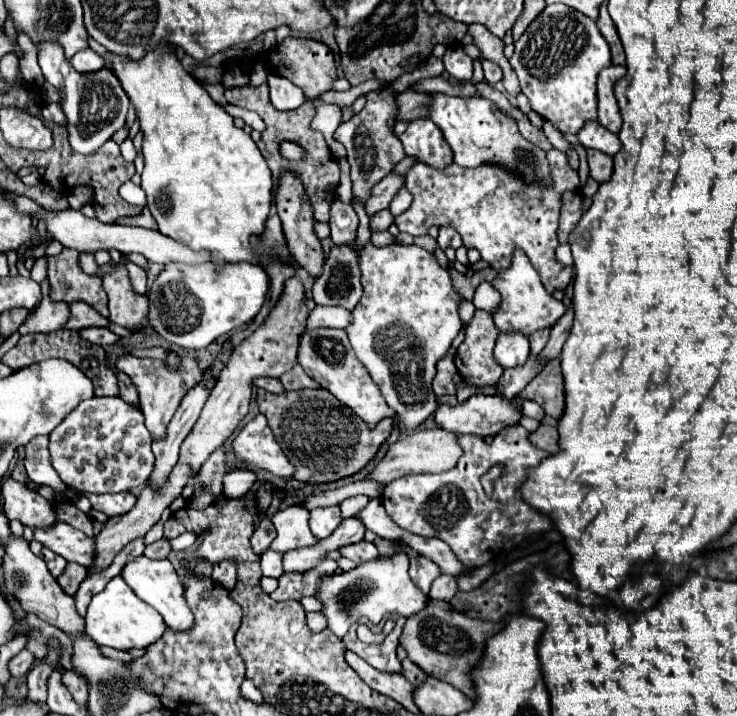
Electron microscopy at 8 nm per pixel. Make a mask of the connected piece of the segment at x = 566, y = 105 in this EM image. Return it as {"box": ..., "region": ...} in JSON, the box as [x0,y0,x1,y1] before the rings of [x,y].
{"box":[510,3,612,135],"region":[[[564,3],[548,5],[528,25],[528,29],[522,33],[522,37],[514,43],[514,47],[516,49],[514,49],[514,55],[510,57],[510,65],[520,79],[522,93],[528,97],[532,111],[536,111],[542,119],[550,121],[558,131],[574,133],[574,135],[582,129],[582,125],[598,119],[598,115],[596,115],[596,111],[598,111],[596,109],[598,107],[596,105],[596,81],[598,81],[598,73],[602,69],[606,69],[606,65],[612,65],[612,61],[610,61],[610,47],[590,17],[578,13],[576,9],[572,9]]]}

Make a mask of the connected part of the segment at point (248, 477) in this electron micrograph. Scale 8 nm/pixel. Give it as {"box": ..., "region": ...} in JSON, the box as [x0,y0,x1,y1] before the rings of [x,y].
{"box":[224,469,258,499],"region":[[[230,469],[224,475],[224,497],[240,499],[254,487],[256,481],[258,481],[256,473],[248,469]]]}

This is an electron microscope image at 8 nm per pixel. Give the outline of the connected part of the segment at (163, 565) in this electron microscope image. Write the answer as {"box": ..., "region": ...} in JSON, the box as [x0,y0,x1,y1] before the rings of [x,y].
{"box":[122,555,194,631],"region":[[[140,555],[138,559],[126,563],[124,571],[122,571],[122,579],[132,587],[132,591],[146,601],[148,605],[152,605],[162,617],[164,623],[174,629],[174,631],[190,631],[190,627],[194,625],[194,615],[184,599],[184,587],[172,567],[172,563],[168,559],[156,561],[156,559],[148,559],[144,555]]]}

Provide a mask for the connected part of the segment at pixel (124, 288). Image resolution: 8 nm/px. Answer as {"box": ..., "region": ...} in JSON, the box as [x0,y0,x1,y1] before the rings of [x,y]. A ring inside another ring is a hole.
{"box":[102,255,148,329],"region":[[[122,255],[122,261],[116,265],[114,271],[102,275],[102,287],[104,285],[112,323],[128,329],[142,329],[148,313],[148,299],[140,293],[134,293],[128,279],[126,255]]]}

